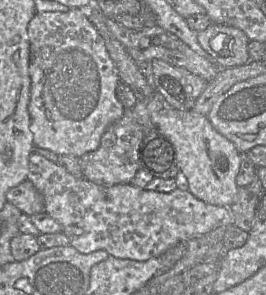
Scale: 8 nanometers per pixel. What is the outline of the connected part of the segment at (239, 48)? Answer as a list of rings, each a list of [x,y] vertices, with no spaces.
[[[211,23],[205,30],[197,32],[197,39],[221,68],[240,66],[249,61],[249,39],[240,29]]]

